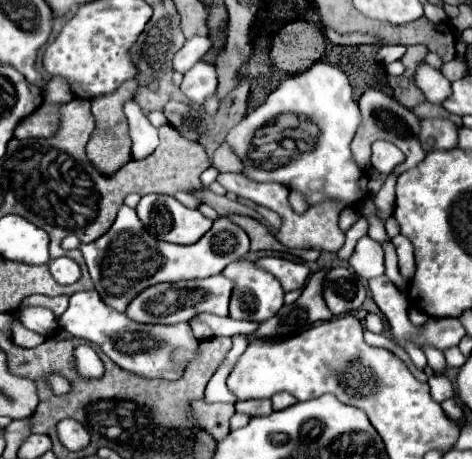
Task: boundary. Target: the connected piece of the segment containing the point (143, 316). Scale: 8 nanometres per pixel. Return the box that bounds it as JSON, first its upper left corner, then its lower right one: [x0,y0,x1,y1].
[126,276,234,324]

